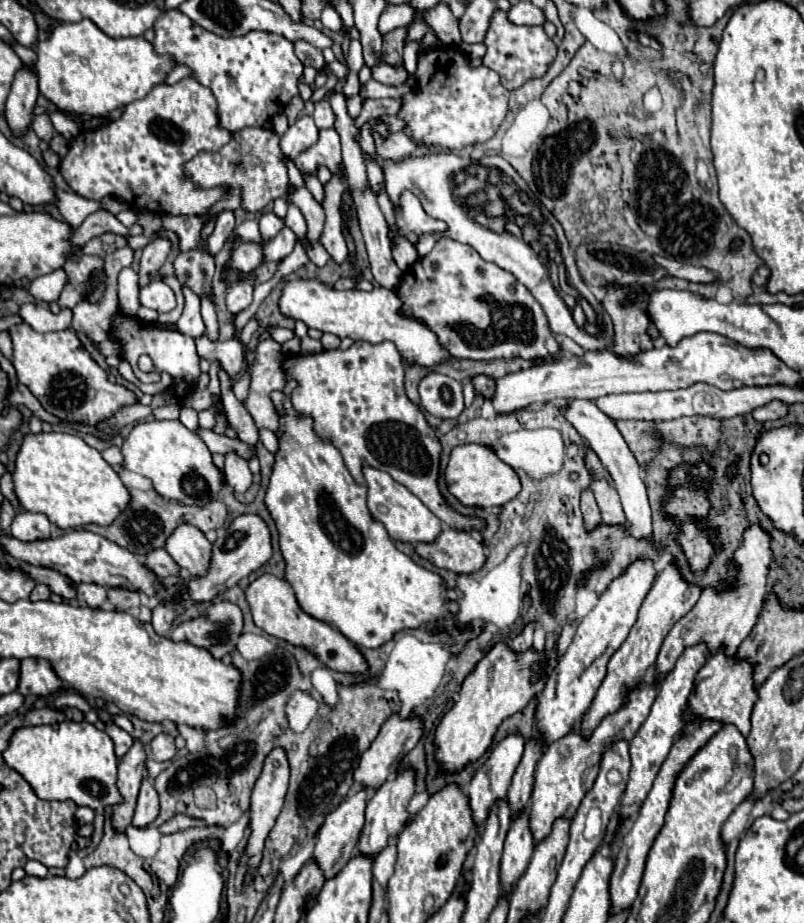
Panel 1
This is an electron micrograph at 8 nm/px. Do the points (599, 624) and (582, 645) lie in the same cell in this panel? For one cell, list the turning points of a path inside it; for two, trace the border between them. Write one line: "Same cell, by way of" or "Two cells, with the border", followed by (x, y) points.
Same cell, by way of (592, 637)

